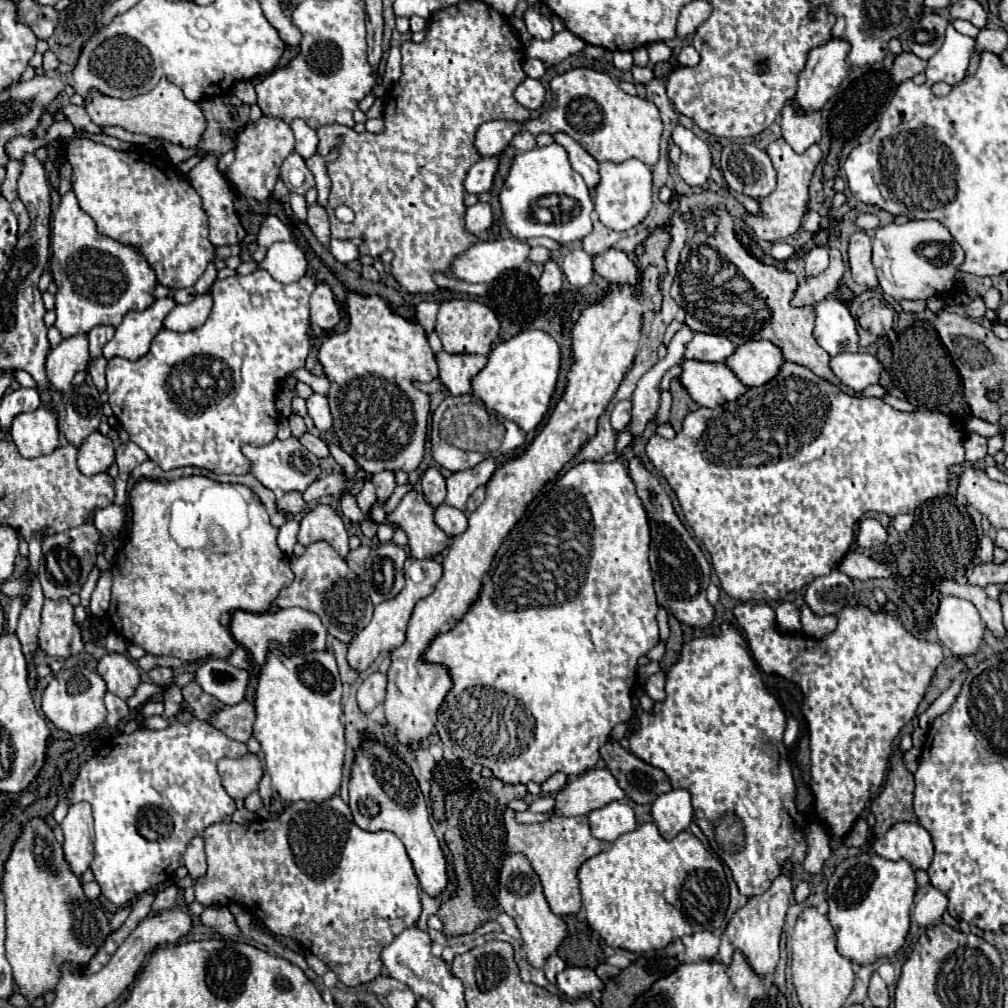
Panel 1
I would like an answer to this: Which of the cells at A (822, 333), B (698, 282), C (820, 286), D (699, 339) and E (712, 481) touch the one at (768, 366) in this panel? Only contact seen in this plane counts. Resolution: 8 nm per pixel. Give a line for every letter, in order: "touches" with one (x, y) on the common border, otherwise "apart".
A: apart
B: touches (771, 343)
C: apart
D: touches (731, 354)
E: touches (769, 380)

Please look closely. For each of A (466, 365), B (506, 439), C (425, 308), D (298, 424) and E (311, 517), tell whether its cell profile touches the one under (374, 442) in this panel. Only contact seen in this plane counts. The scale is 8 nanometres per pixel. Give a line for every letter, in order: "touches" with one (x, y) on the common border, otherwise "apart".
A: touches (437, 364)
B: touches (429, 425)
C: touches (420, 326)
D: apart
E: apart

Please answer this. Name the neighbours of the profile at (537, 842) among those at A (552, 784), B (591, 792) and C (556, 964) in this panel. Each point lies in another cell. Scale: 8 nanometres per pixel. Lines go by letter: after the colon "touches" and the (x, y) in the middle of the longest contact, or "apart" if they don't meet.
A: apart
B: touches (568, 816)
C: apart

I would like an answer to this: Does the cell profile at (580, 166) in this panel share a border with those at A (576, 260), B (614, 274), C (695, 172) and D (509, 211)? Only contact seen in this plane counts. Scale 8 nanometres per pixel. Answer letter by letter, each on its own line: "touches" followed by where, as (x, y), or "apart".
A: apart
B: apart
C: apart
D: touches (571, 164)

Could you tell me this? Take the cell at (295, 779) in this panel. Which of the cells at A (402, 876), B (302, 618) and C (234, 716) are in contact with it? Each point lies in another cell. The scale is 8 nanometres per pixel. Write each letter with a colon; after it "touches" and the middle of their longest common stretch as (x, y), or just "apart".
A: touches (313, 802)
B: touches (286, 653)
C: touches (254, 719)

